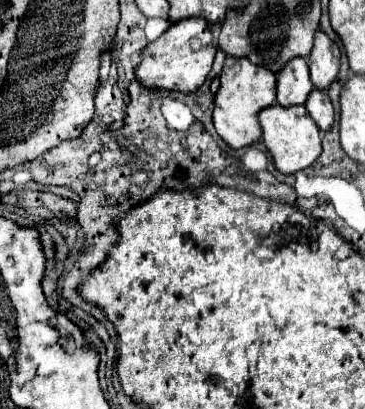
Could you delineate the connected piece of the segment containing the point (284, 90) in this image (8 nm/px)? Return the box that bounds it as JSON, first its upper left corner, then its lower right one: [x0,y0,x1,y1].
[277,57,313,107]

